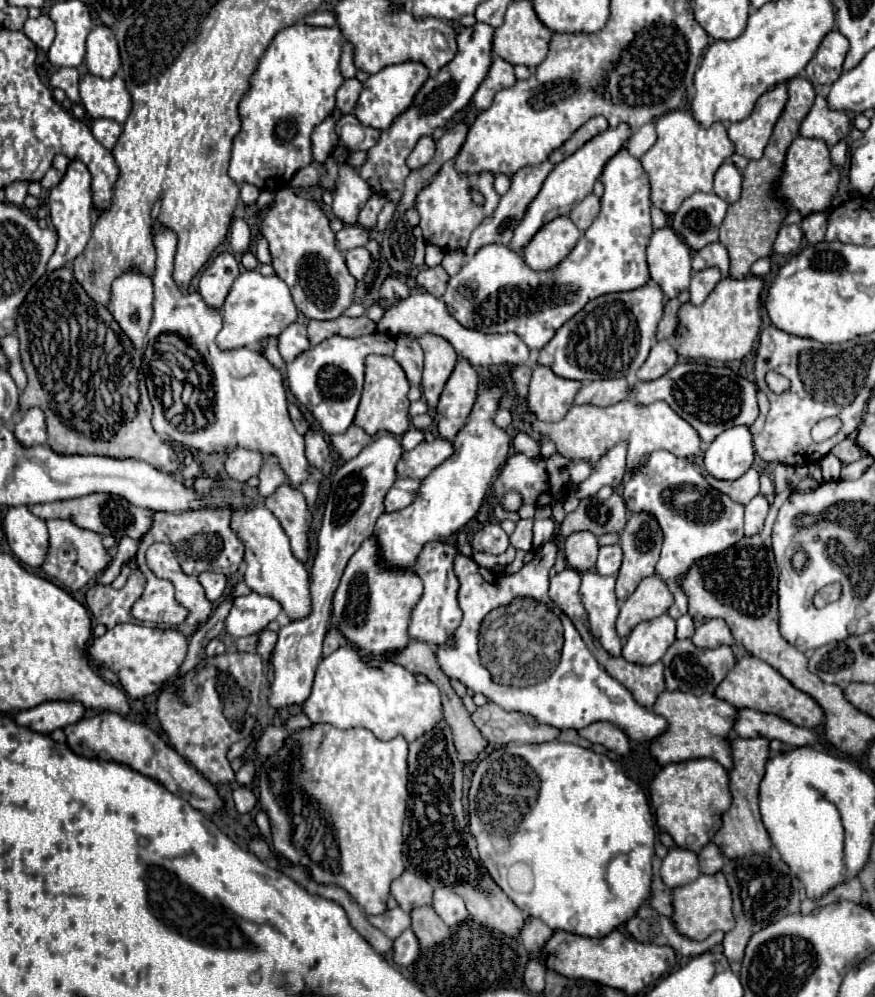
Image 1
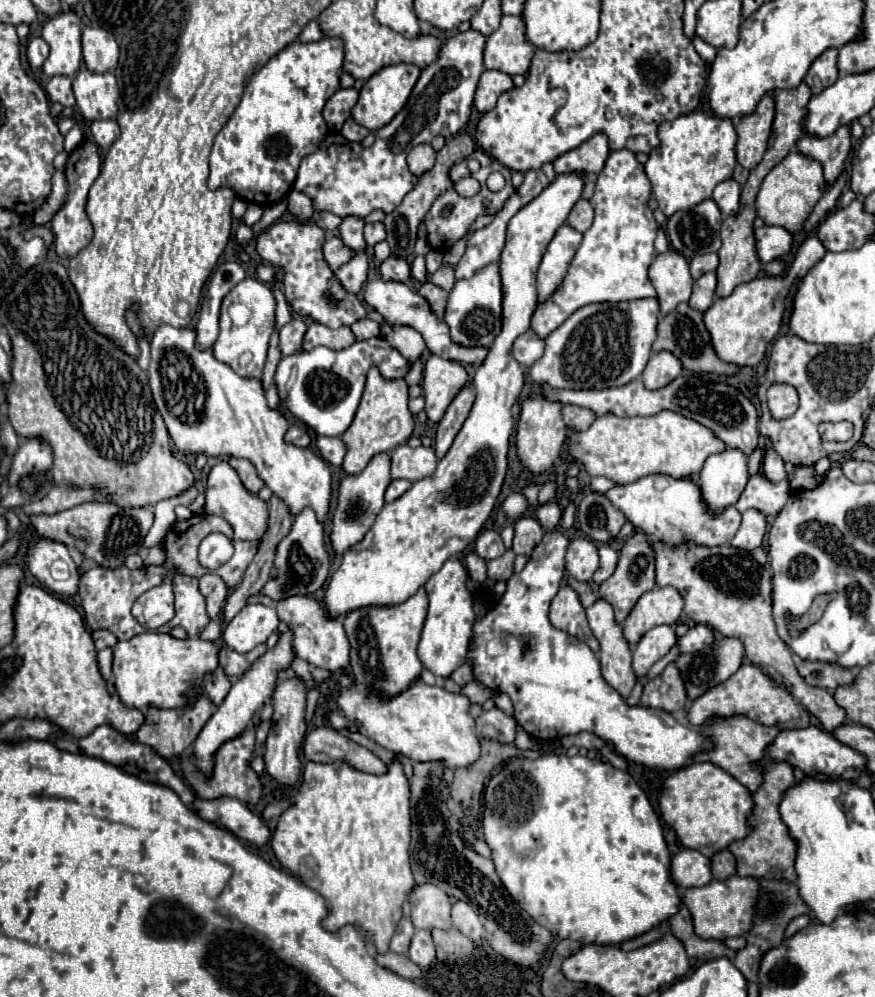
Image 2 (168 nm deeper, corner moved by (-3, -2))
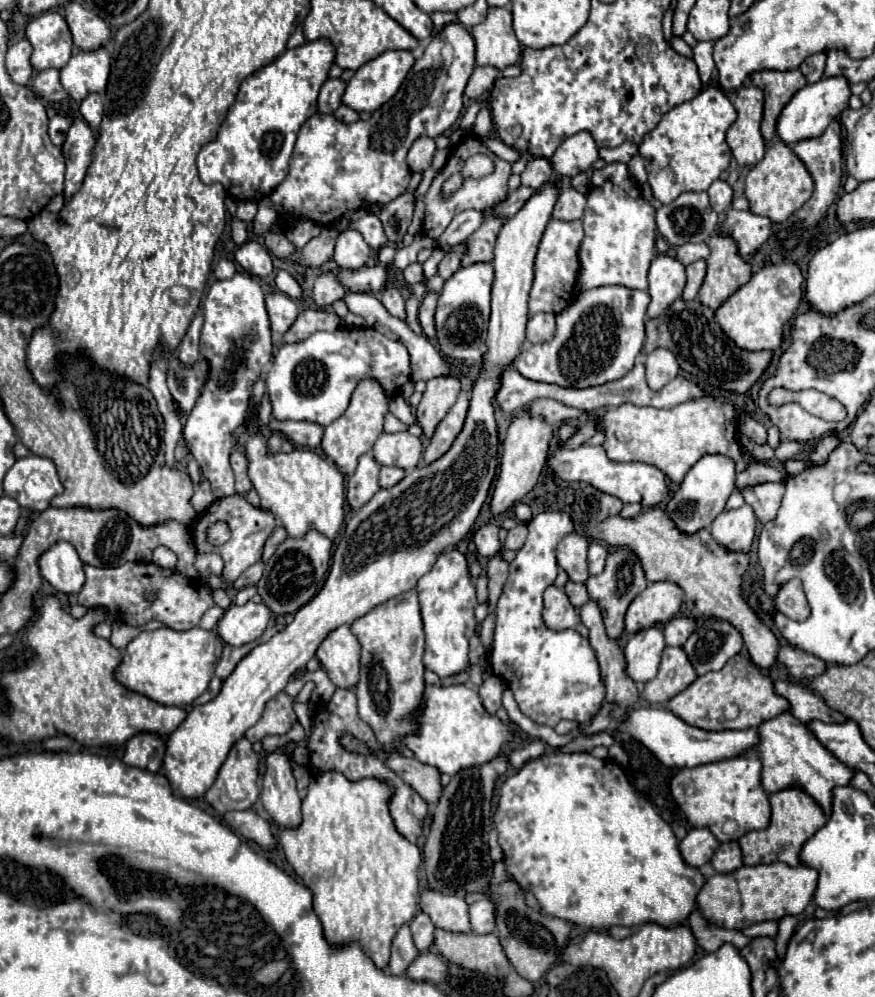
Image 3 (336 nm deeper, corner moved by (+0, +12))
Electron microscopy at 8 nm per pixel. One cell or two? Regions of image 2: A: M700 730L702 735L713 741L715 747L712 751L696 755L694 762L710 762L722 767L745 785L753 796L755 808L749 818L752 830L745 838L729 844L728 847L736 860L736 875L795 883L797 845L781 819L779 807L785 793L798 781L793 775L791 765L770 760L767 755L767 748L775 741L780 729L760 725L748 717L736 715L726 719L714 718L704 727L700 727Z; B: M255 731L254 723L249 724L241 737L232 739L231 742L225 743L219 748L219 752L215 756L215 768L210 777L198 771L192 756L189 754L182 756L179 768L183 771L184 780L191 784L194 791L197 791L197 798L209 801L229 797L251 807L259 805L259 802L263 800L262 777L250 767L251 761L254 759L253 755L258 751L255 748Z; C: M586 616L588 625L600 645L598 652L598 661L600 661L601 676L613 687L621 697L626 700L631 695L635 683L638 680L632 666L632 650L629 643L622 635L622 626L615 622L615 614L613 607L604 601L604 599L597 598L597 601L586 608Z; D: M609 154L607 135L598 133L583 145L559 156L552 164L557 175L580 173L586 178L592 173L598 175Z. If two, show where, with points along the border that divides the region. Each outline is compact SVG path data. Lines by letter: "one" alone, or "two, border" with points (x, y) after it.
A: two, border (768, 759), (766, 758), (760, 764), (762, 782), (760, 787), (752, 794)
B: one
C: one
D: one

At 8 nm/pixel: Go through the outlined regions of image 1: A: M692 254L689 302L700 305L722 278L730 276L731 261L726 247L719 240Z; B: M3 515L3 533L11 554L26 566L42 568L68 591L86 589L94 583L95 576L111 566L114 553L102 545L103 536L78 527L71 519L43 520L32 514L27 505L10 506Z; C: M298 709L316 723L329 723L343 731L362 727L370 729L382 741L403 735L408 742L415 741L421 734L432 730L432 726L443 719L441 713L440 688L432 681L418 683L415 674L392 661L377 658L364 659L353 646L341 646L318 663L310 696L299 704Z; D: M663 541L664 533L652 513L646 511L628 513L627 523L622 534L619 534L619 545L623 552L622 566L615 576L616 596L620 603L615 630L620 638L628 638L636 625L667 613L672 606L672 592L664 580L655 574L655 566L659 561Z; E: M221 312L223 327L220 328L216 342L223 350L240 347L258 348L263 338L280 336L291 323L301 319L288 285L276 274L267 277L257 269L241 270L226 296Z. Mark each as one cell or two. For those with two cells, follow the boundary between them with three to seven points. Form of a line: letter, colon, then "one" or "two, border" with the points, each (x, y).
A: two, border (693, 272), (708, 266), (715, 266), (722, 277)
B: two, border (45, 520), (44, 524), (47, 529), (48, 541), (41, 567)
C: one
D: two, border (655, 574), (645, 576), (620, 603)
E: one

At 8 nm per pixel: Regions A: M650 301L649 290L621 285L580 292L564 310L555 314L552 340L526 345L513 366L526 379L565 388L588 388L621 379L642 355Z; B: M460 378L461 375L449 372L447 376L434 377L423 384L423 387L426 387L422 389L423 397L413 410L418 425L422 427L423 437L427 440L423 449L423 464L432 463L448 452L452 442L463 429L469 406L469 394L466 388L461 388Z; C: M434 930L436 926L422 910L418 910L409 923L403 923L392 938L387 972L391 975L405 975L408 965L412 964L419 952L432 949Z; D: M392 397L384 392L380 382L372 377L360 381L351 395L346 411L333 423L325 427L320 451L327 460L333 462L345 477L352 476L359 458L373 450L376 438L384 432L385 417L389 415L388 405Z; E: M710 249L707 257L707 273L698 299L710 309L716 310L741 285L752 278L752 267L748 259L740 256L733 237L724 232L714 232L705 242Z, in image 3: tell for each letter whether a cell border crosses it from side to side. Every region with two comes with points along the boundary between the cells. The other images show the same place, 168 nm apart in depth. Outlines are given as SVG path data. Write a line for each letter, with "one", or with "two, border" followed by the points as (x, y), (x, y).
A: one
B: two, border (461, 388), (455, 400), (427, 440)
C: two, border (409, 923), (411, 939), (418, 952)
D: one
E: one

